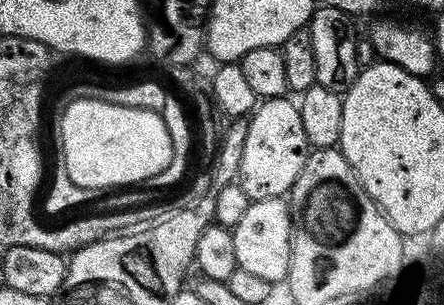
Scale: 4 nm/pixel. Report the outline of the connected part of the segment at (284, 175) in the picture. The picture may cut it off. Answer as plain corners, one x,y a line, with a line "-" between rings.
290,97
263,99
249,116
248,137
244,137
244,157
240,157
237,182
246,196
256,199
280,199
289,196
304,161
312,150
300,121
297,102

